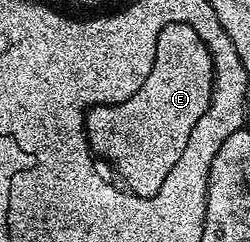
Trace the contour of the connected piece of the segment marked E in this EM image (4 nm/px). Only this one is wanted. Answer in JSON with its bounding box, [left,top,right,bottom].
[91,19,212,197]

